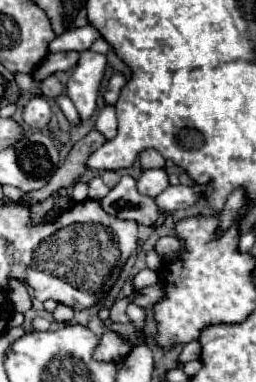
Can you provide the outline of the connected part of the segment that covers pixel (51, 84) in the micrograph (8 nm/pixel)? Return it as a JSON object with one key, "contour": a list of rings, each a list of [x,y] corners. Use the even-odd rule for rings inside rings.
{"contour":[[[51,75],[45,81],[41,81],[41,91],[43,91],[45,97],[57,97],[57,95],[61,95],[65,91],[65,87],[55,75]]]}

